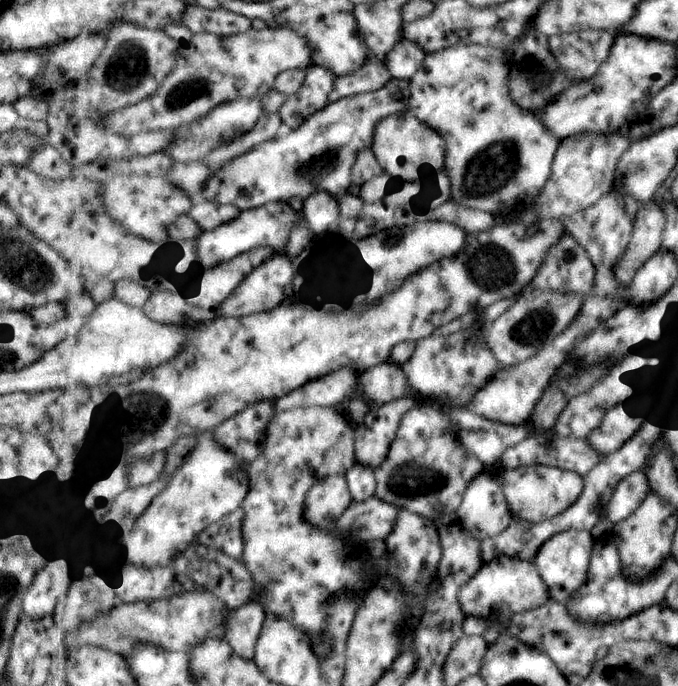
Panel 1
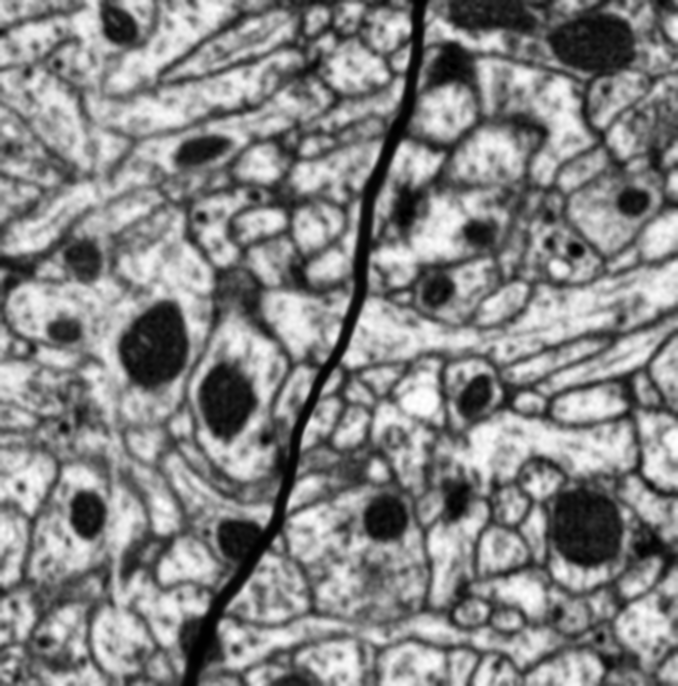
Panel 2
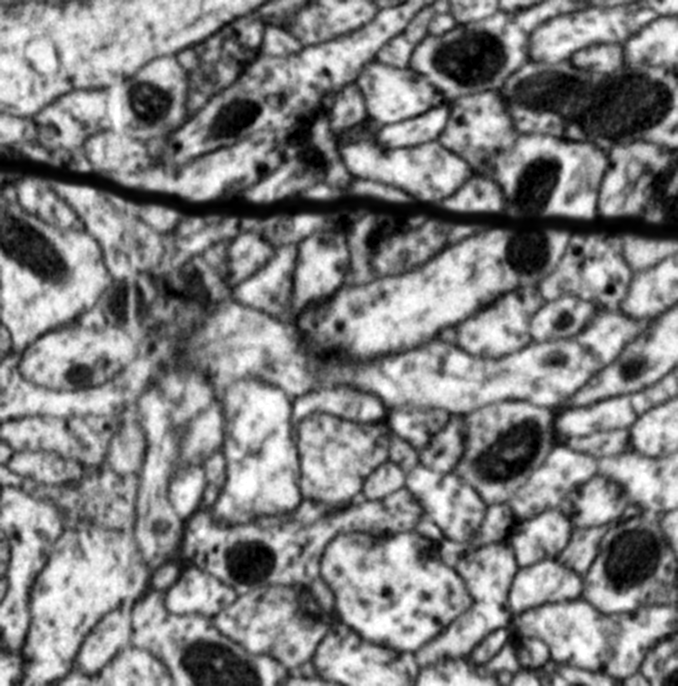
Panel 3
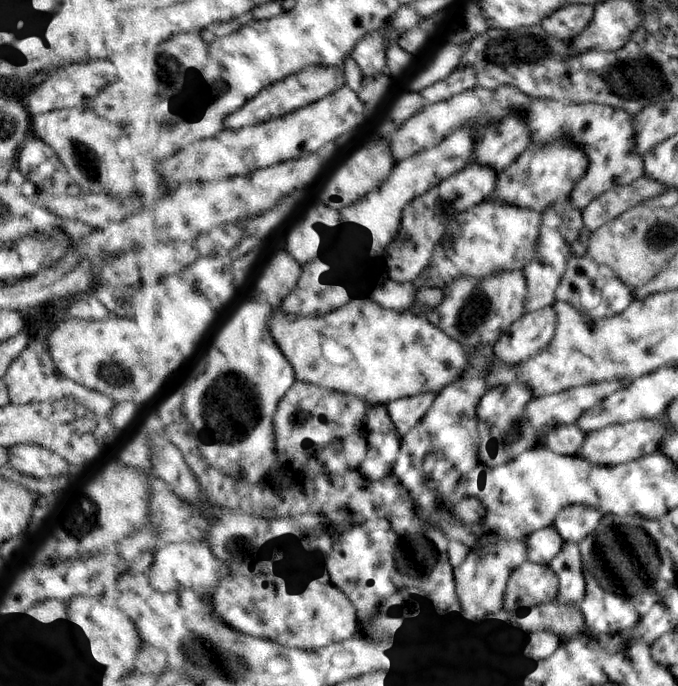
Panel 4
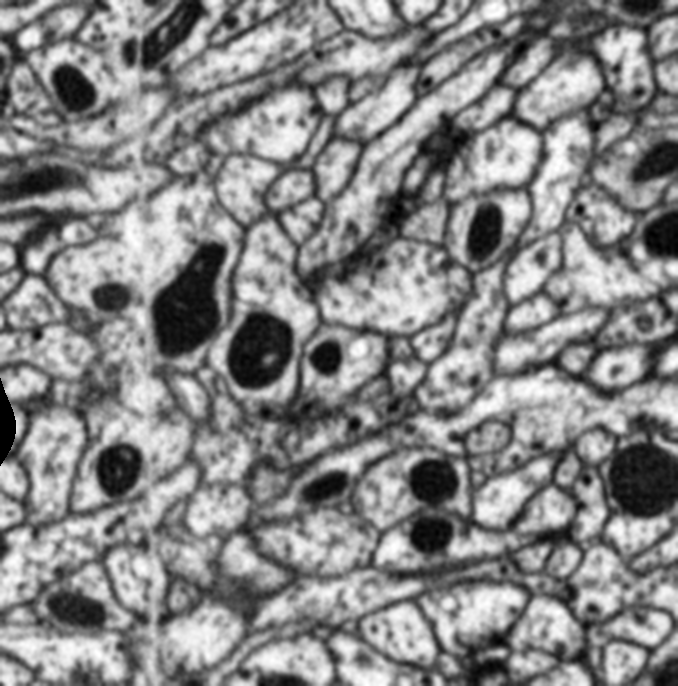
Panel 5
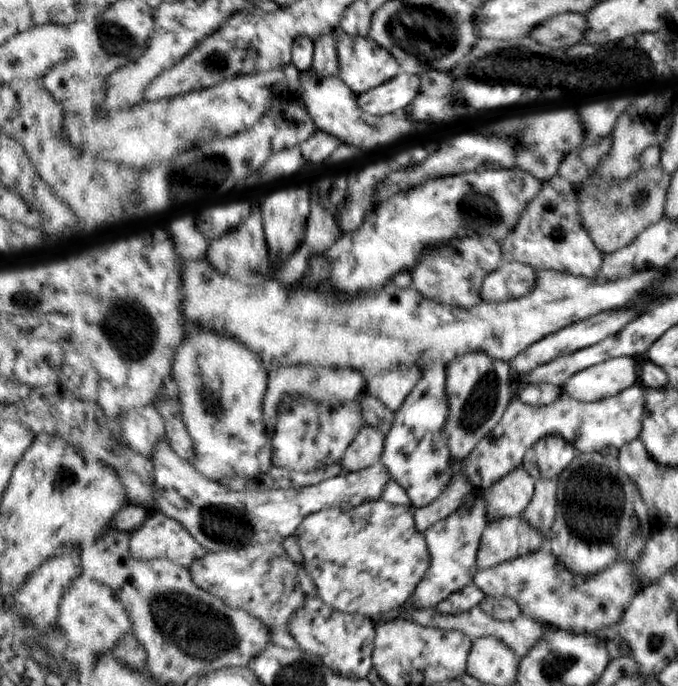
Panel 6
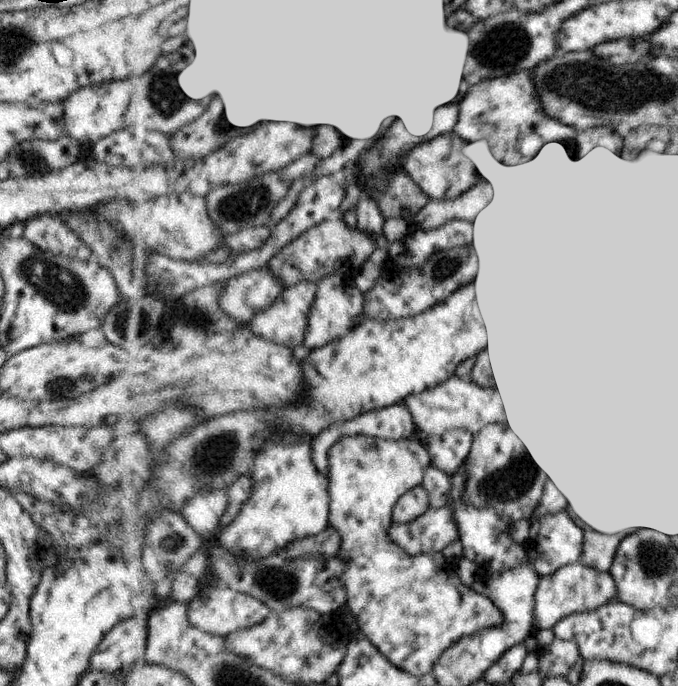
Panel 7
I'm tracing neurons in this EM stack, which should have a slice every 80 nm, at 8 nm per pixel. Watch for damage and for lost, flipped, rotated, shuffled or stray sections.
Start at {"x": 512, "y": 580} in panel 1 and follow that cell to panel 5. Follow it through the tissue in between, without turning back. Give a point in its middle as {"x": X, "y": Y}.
{"x": 552, "y": 511}

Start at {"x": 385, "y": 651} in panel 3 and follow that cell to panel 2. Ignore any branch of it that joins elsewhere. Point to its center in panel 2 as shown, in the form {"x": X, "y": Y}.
{"x": 347, "y": 666}

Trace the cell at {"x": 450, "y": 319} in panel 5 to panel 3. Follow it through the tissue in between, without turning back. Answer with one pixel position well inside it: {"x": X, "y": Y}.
{"x": 418, "y": 427}

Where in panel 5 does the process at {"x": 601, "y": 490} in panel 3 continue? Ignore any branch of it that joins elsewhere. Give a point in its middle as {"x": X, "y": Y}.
{"x": 596, "y": 447}

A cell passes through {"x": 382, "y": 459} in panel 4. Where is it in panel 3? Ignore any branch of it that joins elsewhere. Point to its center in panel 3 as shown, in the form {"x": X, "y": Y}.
{"x": 389, "y": 479}

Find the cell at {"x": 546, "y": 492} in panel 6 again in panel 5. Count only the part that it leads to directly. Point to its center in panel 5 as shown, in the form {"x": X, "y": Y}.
{"x": 596, "y": 512}

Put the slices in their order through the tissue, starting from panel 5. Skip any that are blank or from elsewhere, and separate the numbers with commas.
5, 4, 2, 6, 3, 7, 1

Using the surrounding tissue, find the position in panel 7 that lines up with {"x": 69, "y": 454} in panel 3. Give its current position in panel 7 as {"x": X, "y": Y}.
{"x": 54, "y": 461}

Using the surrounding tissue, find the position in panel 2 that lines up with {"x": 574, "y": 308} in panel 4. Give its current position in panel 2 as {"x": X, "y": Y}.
{"x": 539, "y": 282}

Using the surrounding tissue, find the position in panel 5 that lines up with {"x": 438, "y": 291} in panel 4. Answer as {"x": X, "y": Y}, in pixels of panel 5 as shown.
{"x": 453, "y": 220}

